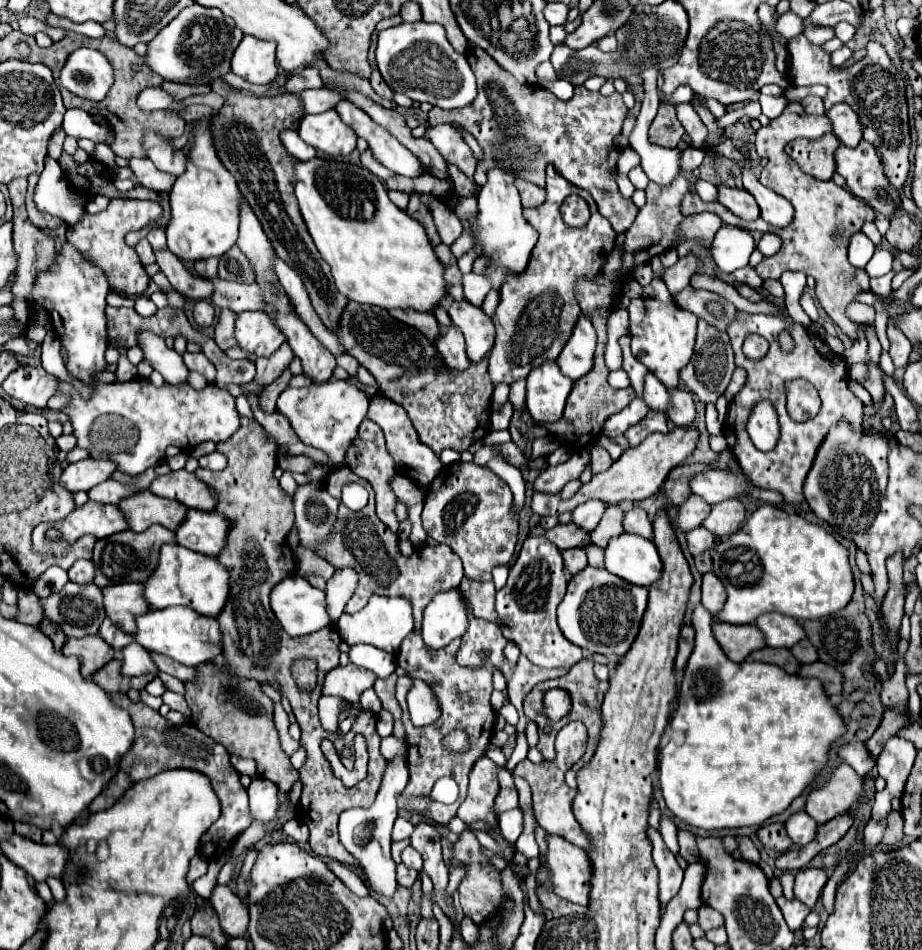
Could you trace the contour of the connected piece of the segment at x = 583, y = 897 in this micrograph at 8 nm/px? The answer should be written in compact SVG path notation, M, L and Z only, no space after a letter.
M548 835L548 855L544 861L552 871L552 887L558 897L570 903L588 905L592 865L586 851L556 835Z

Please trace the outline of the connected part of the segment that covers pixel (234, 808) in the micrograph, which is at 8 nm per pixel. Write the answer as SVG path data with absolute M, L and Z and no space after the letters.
M112 693L110 697L118 707L128 709L132 723L134 723L134 729L136 729L134 743L132 743L130 751L120 761L120 769L126 771L134 783L148 779L148 777L154 777L156 773L160 773L164 769L180 769L180 767L196 769L196 771L210 777L212 787L214 787L214 791L220 799L220 805L222 805L222 815L208 829L208 833L202 837L200 855L206 861L220 859L230 849L234 839L240 833L244 833L244 829L252 823L250 809L248 809L248 793L240 783L240 773L230 763L230 753L224 749L224 745L212 741L210 737L200 733L200 729L196 729L194 725L190 725L190 723L172 725L156 709L150 709L144 703L132 703L126 693Z

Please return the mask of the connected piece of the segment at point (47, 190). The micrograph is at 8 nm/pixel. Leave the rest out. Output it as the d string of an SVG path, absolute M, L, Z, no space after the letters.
M50 157L46 159L44 171L40 173L38 185L34 189L34 203L38 211L64 217L68 225L80 221L80 217L84 217L86 213L86 207L74 199L58 161Z

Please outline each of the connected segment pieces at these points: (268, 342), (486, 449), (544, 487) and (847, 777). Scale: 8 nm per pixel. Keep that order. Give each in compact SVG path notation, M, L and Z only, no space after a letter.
M264 311L238 313L234 337L238 347L254 359L270 357L286 341L282 331L276 329L276 325L270 321L270 317L266 317Z
M484 445L484 447L480 447L480 449L474 453L472 463L476 463L476 465L486 465L494 455L496 455L496 453L490 449L490 445Z
M586 449L576 451L566 463L556 465L556 467L546 467L536 483L534 483L534 491L544 491L544 493L560 493L562 487L572 481L572 479L580 479L582 471L590 465L590 453Z
M842 763L834 769L830 783L810 793L806 801L806 813L824 825L832 817L838 817L852 807L858 807L864 793L864 777L860 777L850 765Z

